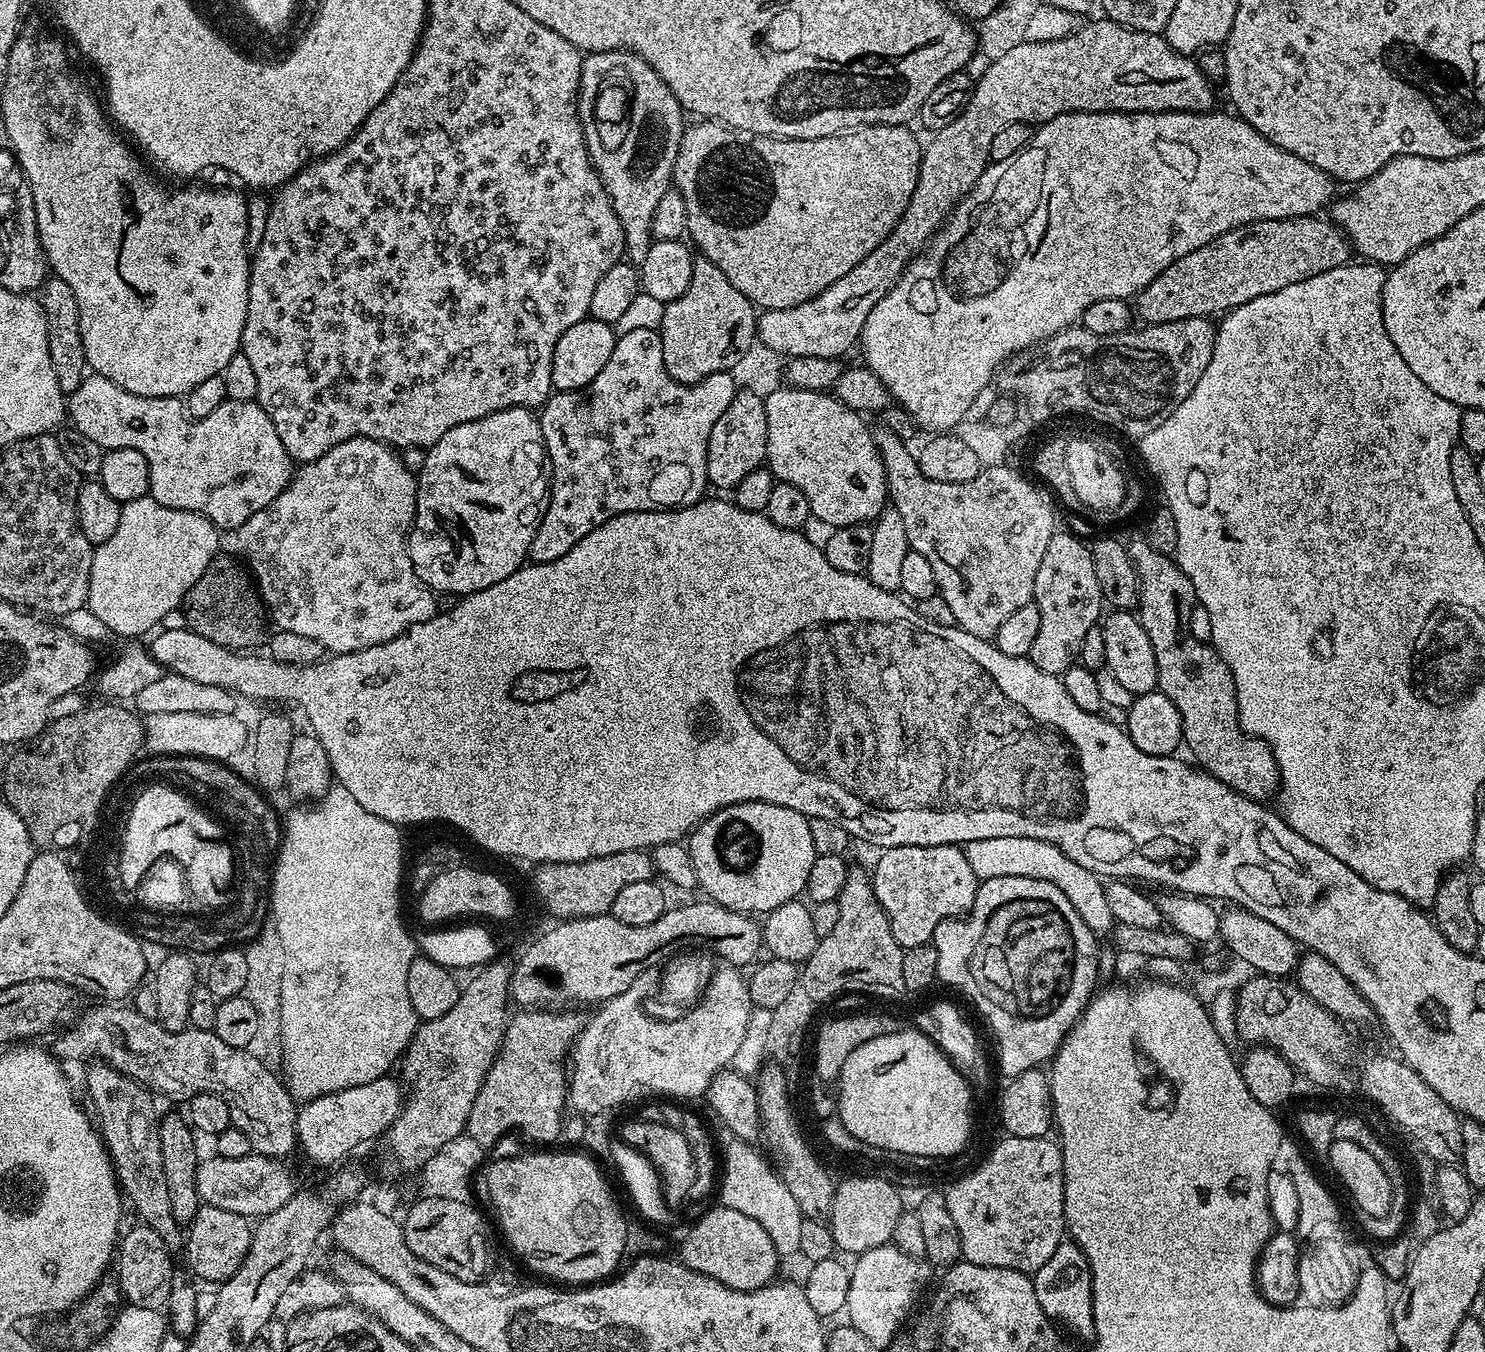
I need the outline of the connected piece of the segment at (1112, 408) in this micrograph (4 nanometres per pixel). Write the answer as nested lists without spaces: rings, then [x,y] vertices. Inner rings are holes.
[[[1209,317],[1182,318],[1178,322],[1162,322],[1137,327],[1118,334],[1094,334],[1082,326],[1063,328],[1039,346],[1012,357],[994,377],[1001,393],[1013,392],[1040,420],[1081,412],[1100,424],[1117,428],[1124,436],[1139,438],[1158,430],[1168,415],[1198,386],[1198,378],[1210,366],[1216,345],[1217,325]]]

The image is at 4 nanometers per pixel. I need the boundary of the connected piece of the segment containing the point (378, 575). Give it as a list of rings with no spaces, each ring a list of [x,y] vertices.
[[[359,436],[346,442],[338,442],[317,460],[299,465],[293,471],[292,479],[288,481],[282,494],[278,494],[268,506],[258,510],[246,522],[242,522],[242,526],[225,531],[222,536],[223,551],[235,554],[250,569],[267,615],[271,623],[272,620],[276,623],[275,627],[279,631],[302,634],[302,638],[314,638],[314,642],[318,642],[332,654],[362,650],[366,646],[378,646],[378,642],[390,642],[390,638],[402,634],[418,622],[426,622],[437,613],[435,608],[437,593],[427,588],[418,578],[408,553],[408,534],[412,530],[413,520],[416,519],[416,481],[414,473],[406,470],[406,466],[402,466],[399,455],[382,441]]]

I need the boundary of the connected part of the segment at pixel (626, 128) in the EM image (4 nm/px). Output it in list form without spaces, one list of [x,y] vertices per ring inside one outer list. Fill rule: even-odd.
[[[631,50],[589,52],[583,57],[576,110],[592,164],[608,191],[608,197],[612,199],[618,222],[622,222],[627,259],[638,266],[646,258],[646,250],[650,250],[652,245],[654,209],[662,194],[669,192],[672,184],[672,167],[678,158],[680,140],[684,136],[686,113],[666,86],[666,82],[662,82],[660,75]]]

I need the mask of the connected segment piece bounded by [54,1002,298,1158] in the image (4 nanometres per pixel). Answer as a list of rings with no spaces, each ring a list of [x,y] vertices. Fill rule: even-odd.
[[[116,1002],[96,1003],[100,1004],[85,1007],[74,1022],[63,1029],[65,1032],[54,1047],[55,1055],[61,1061],[88,1062],[95,1058],[143,1084],[149,1093],[161,1092],[180,1102],[198,1094],[218,1094],[230,1110],[232,1127],[242,1130],[242,1134],[250,1138],[255,1155],[285,1158],[297,1151],[297,1101],[289,1094],[283,1079],[273,1069],[262,1066],[251,1052],[226,1046],[213,1031],[189,1026],[180,1032],[171,1032],[162,1027],[159,1020],[144,1018],[132,1006],[121,1006]]]

